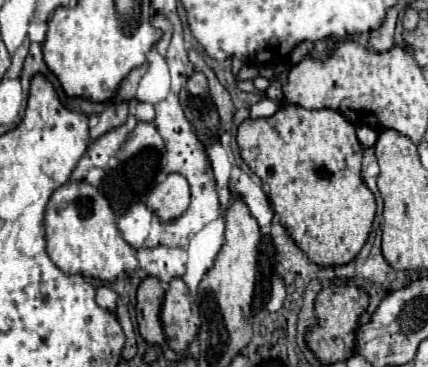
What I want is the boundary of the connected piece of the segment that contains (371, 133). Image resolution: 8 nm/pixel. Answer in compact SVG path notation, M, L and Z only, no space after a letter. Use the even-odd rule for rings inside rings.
M368 125L358 127L356 129L356 135L358 135L358 139L360 139L360 143L364 147L372 147L376 143L376 139L378 139L378 131L374 127L368 127Z

